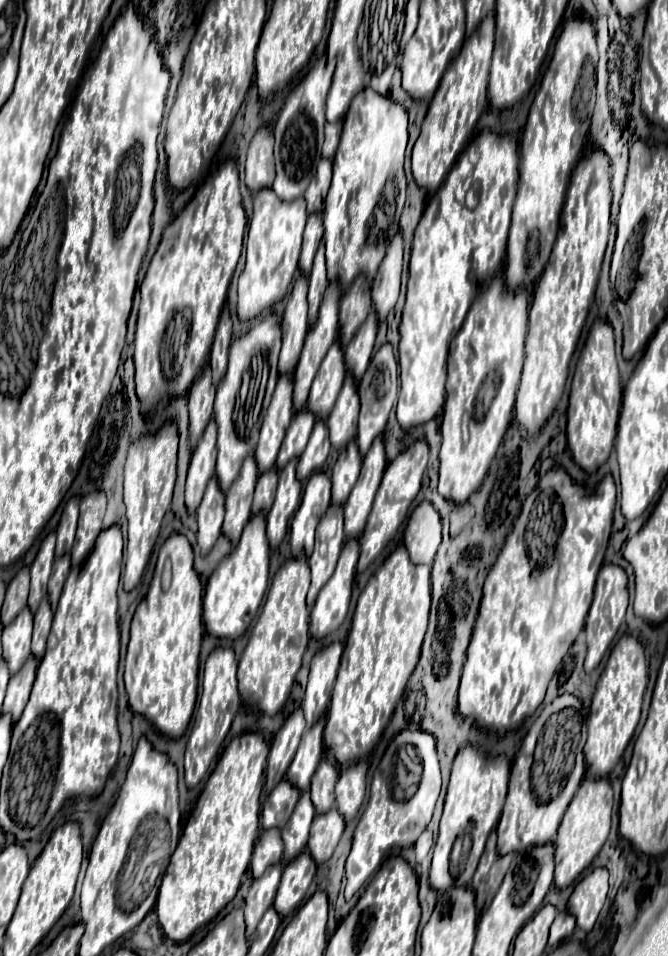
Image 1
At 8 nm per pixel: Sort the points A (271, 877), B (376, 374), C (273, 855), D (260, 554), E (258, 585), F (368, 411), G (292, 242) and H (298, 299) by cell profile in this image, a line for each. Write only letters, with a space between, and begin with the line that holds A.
A
B F
C
D E
G
H

